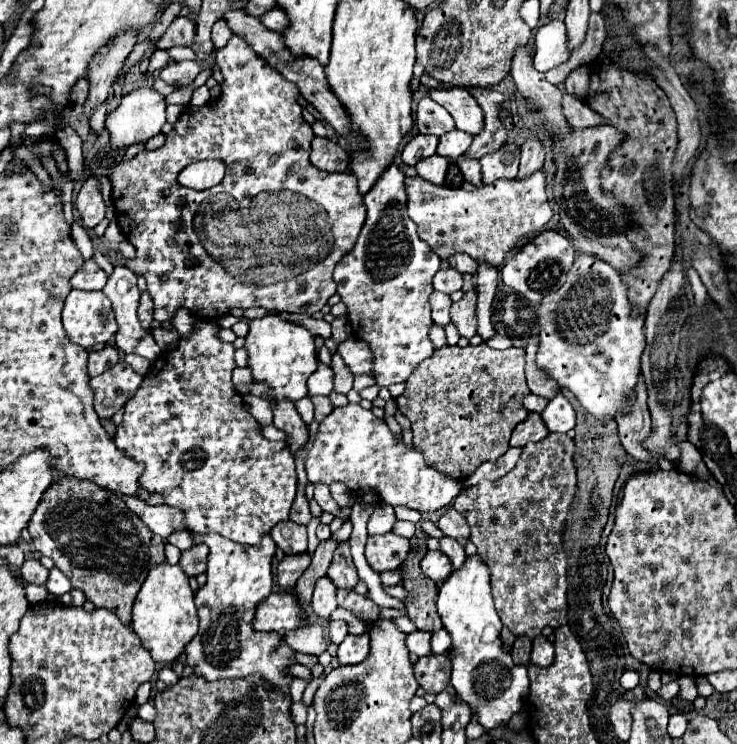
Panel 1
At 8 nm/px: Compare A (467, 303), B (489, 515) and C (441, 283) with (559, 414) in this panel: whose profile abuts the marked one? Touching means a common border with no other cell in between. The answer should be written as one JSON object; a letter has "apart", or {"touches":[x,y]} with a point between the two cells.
{"A":"apart","B":{"touches":[558,432]},"C":"apart"}

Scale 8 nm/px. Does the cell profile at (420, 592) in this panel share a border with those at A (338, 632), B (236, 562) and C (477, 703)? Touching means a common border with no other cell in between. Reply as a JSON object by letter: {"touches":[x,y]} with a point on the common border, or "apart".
{"A":"apart","B":"apart","C":{"touches":[436,608]}}

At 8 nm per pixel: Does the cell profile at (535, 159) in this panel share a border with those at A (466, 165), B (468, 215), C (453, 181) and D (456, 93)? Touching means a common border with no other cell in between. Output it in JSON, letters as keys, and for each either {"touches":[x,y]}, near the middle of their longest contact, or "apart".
{"A":"apart","B":{"touches":[530,174]},"C":"apart","D":"apart"}

